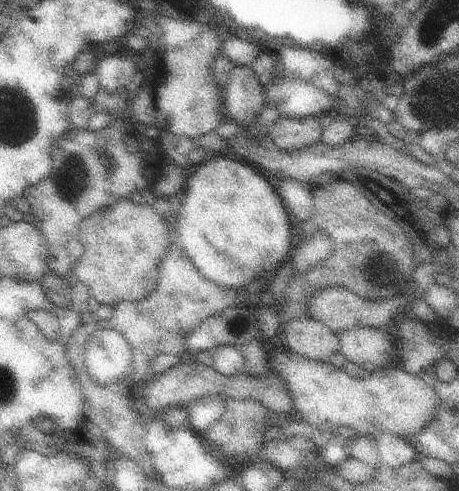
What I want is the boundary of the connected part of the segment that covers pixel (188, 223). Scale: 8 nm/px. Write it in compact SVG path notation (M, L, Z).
M213 154L201 166L191 168L185 184L185 202L177 214L173 238L203 276L221 288L245 290L255 278L269 280L285 266L291 250L287 208L257 170L247 162Z

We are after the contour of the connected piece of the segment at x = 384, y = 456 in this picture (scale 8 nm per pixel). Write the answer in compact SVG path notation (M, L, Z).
M385 432L375 442L379 448L381 462L387 468L401 468L401 466L407 466L419 458L413 444L401 436Z

